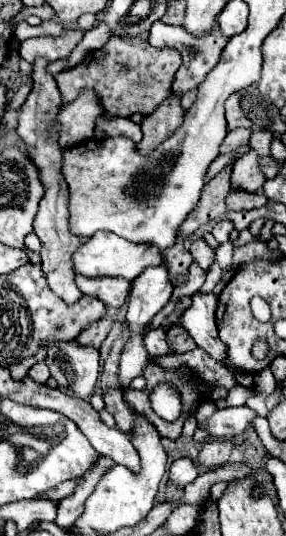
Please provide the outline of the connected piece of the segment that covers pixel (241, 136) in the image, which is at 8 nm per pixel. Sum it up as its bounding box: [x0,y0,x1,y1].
[220,129,252,153]

